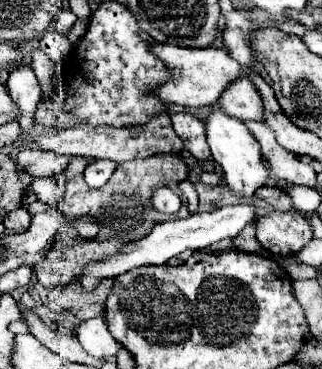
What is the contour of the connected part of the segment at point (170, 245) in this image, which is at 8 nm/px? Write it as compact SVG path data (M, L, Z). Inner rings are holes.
M235 204L235 206L215 208L213 212L197 212L185 220L169 220L169 222L157 224L149 236L141 238L139 242L123 246L115 256L103 260L103 262L87 264L83 268L83 272L79 274L81 284L83 284L83 288L93 288L93 286L97 286L99 280L119 276L121 272L127 272L129 268L145 266L145 264L165 264L169 258L179 256L183 250L203 250L223 238L235 238L255 218L257 218L255 204Z

